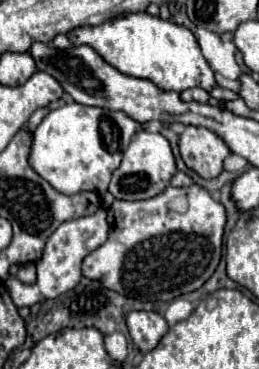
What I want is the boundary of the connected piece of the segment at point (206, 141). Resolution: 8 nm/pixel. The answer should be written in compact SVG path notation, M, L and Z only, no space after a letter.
M188 126L182 134L180 134L180 154L184 164L194 170L198 176L202 178L216 178L222 170L224 170L224 160L232 154L228 150L228 146L224 146L222 138L216 138L216 134L212 134L212 130L204 130L198 126Z

